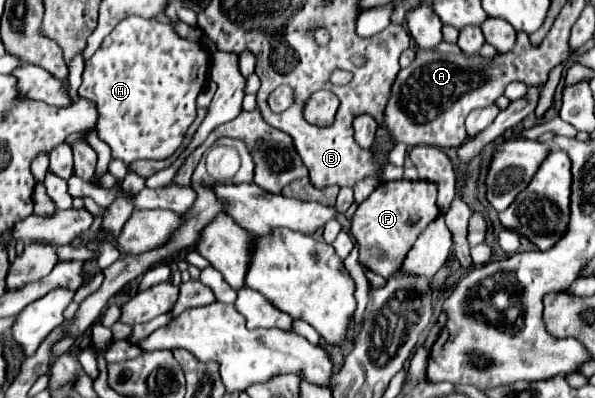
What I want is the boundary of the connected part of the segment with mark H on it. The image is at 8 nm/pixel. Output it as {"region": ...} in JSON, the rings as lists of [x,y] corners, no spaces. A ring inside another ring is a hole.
{"region":[[[139,16],[121,20],[91,56],[91,60],[87,60],[83,84],[79,88],[81,98],[89,98],[97,104],[99,122],[95,128],[99,138],[111,146],[113,158],[123,160],[125,164],[141,160],[139,156],[151,156],[147,160],[169,158],[181,146],[187,128],[195,120],[195,98],[207,82],[209,62],[211,56],[205,48],[201,48],[199,42],[177,38],[175,32],[165,24]]]}

